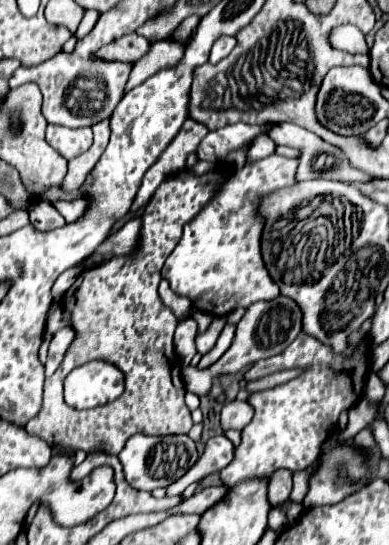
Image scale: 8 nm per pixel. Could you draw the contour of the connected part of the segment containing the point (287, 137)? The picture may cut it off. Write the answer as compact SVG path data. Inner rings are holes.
M295 123L273 125L271 131L269 131L269 137L277 145L289 145L289 147L293 147L301 153L301 159L303 159L303 165L305 165L305 179L319 179L319 177L333 179L333 181L369 181L371 179L363 171L353 169L341 149L337 149L335 145L331 145L331 143L323 141L321 137L317 137L313 131L307 131L299 125L295 125Z

